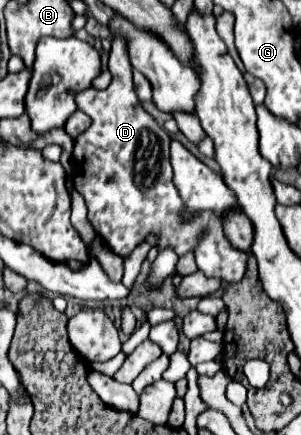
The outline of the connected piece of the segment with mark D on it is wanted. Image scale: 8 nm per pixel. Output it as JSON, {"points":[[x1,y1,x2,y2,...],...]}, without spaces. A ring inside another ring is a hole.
{"points":[[114,39,112,41,112,51,110,51,110,73,112,73,112,83,98,91,98,89,86,89,76,95,76,105,84,113,92,117,92,127,84,131,80,137,76,137,74,145,74,187,84,195,86,205,88,205,88,219,96,233,108,243,108,247,120,255,126,257,130,255,144,239,148,233,158,233,160,241,158,247,172,247,176,249,178,255,184,255,188,251,194,251,196,265,206,277,218,277,224,283,236,283,240,277,244,277,248,253,240,253,238,249,232,249,230,241,226,241,222,233,222,223,212,217,212,213,204,213,196,217,192,223,180,223,180,211,182,211,182,201,180,195,172,183,172,165,170,165,170,135,162,125,156,123,156,119,144,111,140,105,134,83,132,83,132,65,128,61,128,53,124,49,124,41]]}

